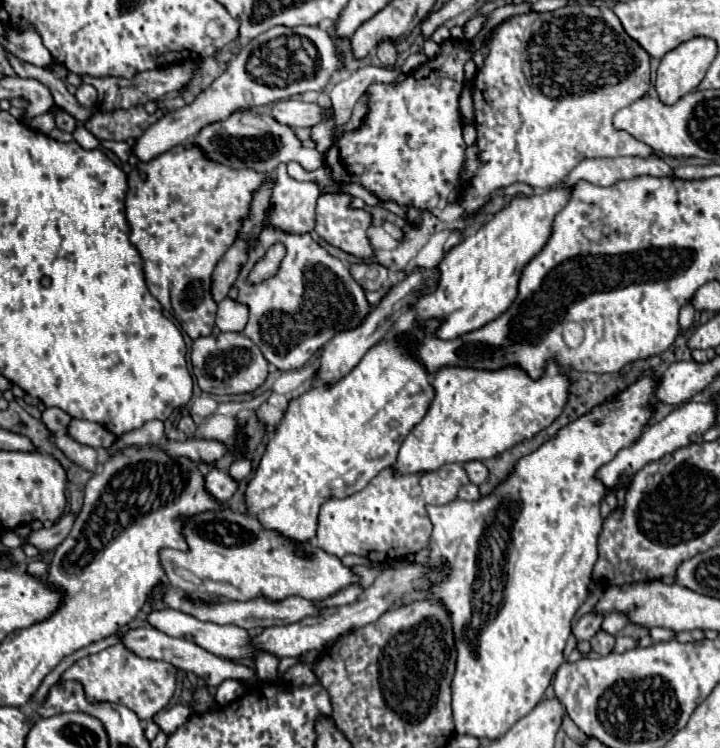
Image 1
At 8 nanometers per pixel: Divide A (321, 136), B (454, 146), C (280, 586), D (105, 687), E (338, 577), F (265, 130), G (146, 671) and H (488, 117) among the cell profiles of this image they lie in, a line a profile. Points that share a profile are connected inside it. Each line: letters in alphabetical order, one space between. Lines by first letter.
A
B
C E
D G
F
H

